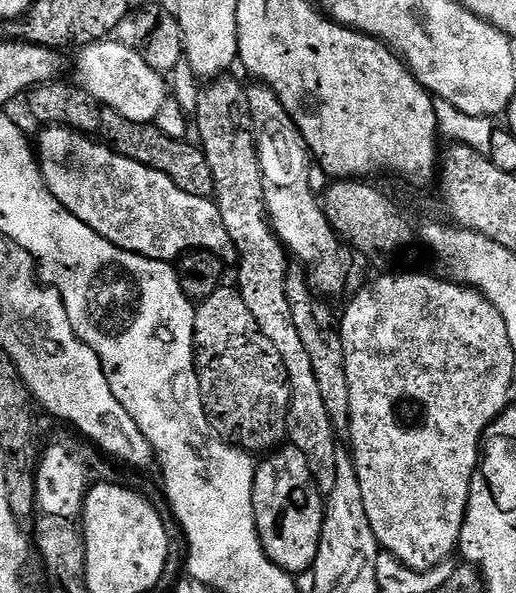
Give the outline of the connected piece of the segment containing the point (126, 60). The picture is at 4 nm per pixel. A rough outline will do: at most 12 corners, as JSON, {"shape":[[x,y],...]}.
{"shape":[[139,49],[77,53],[79,85],[122,118],[157,121],[170,90]]}

